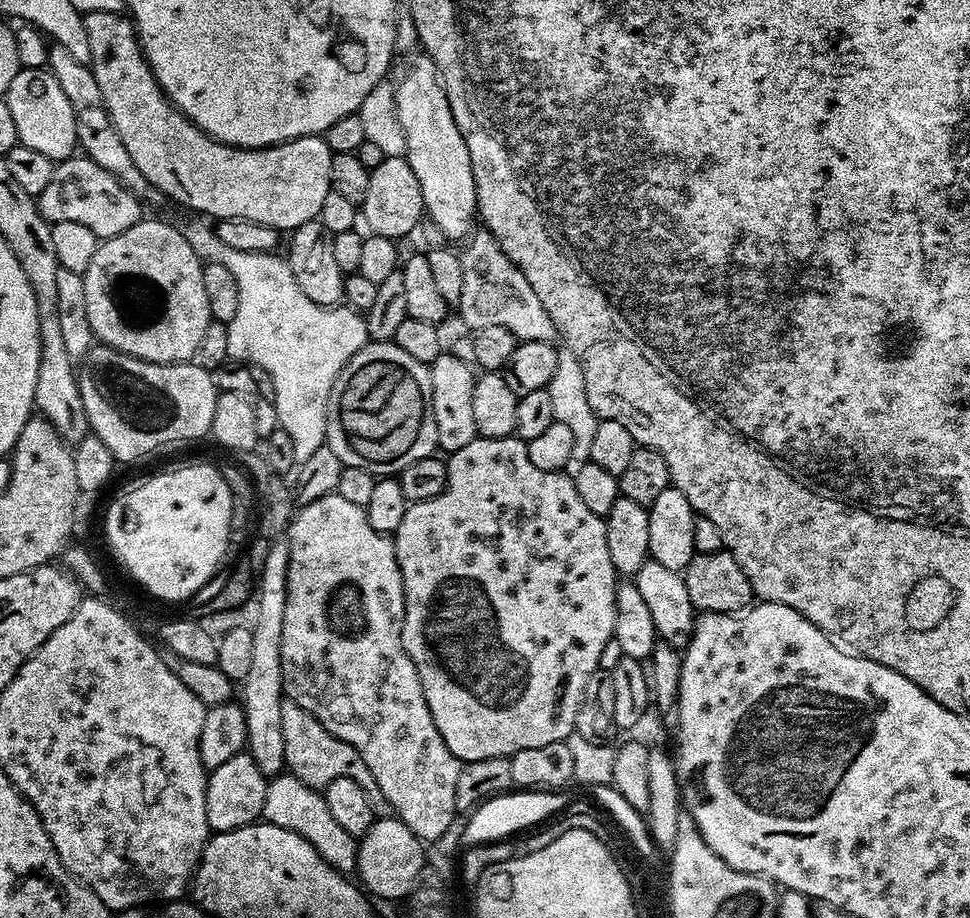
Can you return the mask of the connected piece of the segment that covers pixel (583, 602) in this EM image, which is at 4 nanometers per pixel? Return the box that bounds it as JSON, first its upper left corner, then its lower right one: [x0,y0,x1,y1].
[394,435,618,762]

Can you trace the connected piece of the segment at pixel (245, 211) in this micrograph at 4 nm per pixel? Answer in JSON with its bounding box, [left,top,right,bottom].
[83,12,333,230]

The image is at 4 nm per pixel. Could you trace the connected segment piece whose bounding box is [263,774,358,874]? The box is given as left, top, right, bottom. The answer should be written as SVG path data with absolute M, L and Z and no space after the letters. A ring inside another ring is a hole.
M291 774L273 776L268 780L266 802L263 819L279 828L289 828L294 834L306 838L314 850L332 868L341 874L348 874L356 866L357 837L346 834L338 822L334 822L334 814L330 814L330 806L326 806L323 795L317 789L298 782Z

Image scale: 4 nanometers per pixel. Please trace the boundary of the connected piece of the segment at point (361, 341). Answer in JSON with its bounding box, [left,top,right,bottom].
[178,220,369,462]

